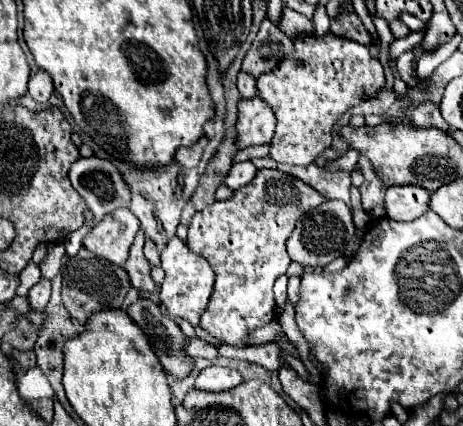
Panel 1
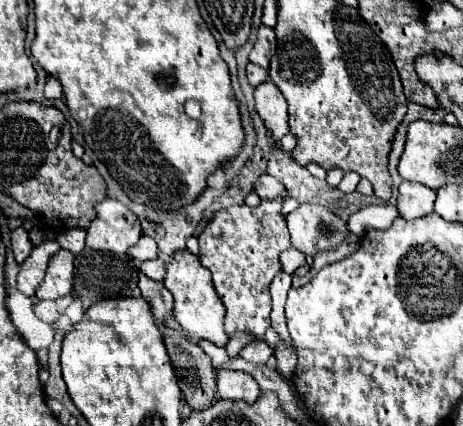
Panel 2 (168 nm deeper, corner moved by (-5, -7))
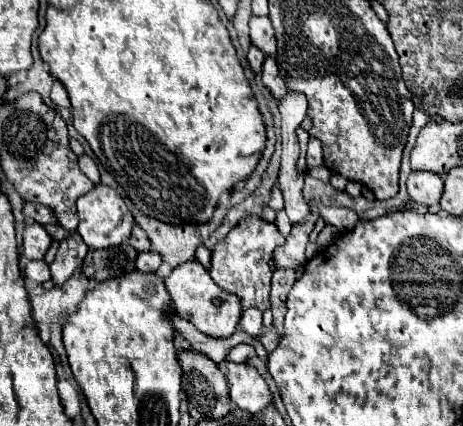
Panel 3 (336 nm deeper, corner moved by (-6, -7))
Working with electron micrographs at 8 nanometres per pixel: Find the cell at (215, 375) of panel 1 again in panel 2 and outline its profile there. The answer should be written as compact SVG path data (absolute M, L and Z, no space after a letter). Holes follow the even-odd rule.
M218 369L218 397L220 399L244 399L254 403L260 395L260 387L250 373L234 369Z

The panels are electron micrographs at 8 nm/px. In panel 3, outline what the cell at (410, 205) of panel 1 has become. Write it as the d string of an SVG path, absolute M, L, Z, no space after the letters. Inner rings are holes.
M413 171L407 179L407 191L409 191L409 199L413 203L431 207L431 205L439 203L439 199L441 199L443 179L429 171Z

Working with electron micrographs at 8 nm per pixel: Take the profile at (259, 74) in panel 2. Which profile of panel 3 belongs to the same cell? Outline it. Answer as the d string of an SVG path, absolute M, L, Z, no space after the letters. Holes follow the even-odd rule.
M251 45L249 55L247 55L247 61L249 61L253 73L259 73L259 71L261 71L261 65L263 65L263 61L265 61L265 57L263 57L263 53L261 53L257 47Z

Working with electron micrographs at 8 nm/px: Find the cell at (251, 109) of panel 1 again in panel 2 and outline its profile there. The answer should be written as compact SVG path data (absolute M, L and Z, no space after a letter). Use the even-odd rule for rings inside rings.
M266 79L256 87L256 111L264 119L268 131L272 131L274 139L282 139L288 133L288 103L280 89Z

